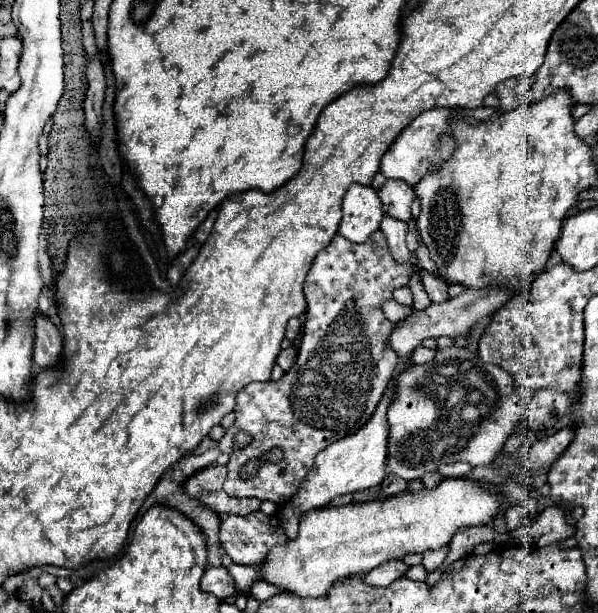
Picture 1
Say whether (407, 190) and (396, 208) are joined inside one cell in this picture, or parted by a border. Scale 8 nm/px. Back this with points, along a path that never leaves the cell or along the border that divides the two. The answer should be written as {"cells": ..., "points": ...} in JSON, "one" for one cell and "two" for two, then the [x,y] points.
{"cells":"one","points":[[403,199]]}

